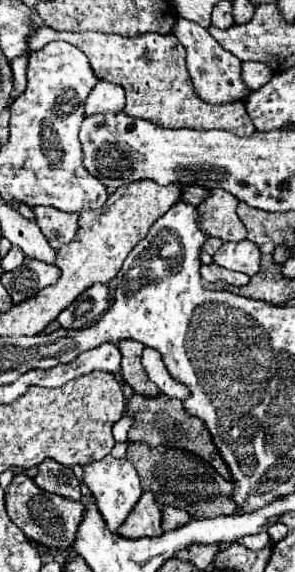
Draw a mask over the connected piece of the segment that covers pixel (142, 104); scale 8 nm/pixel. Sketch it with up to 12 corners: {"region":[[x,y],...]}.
{"region":[[57,32],[99,80],[125,88],[125,114],[163,128],[253,134],[243,102],[195,98],[173,34]]}

